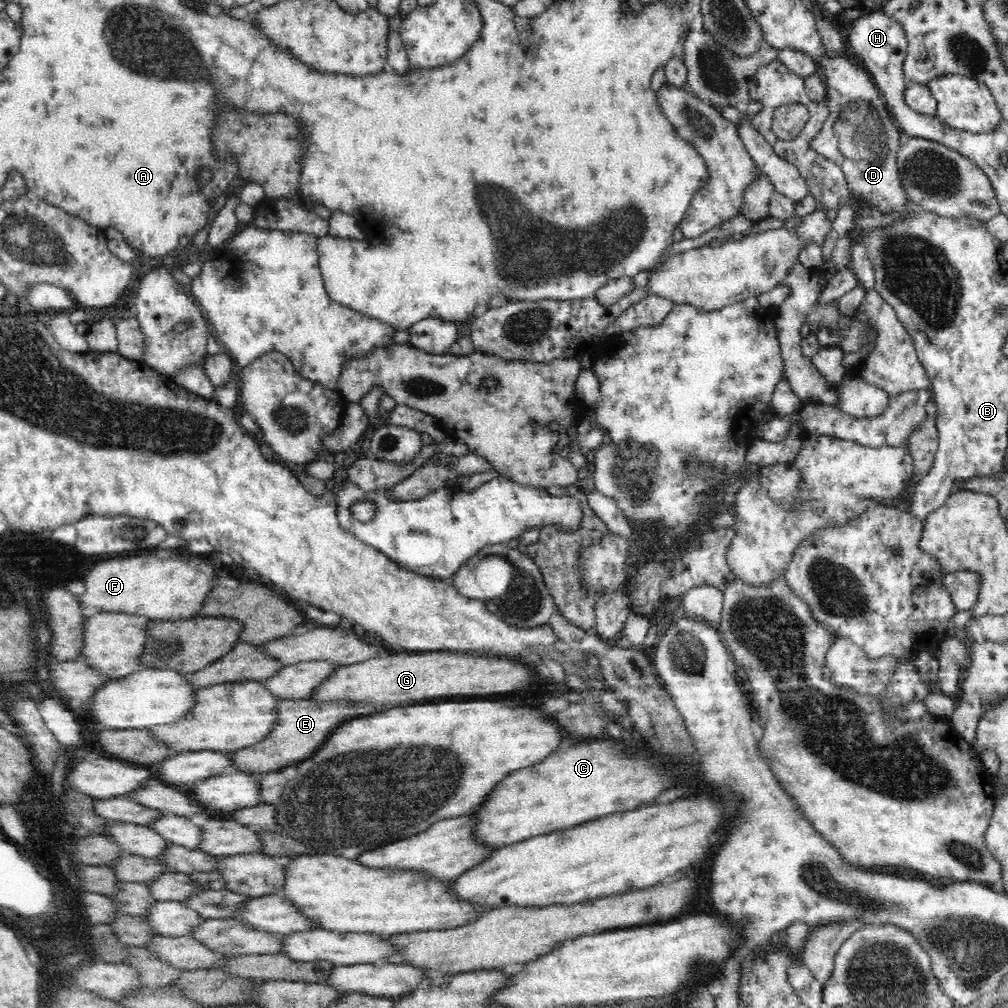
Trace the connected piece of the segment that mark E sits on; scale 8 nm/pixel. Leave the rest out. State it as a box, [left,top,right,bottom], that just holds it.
[231,698,365,773]

